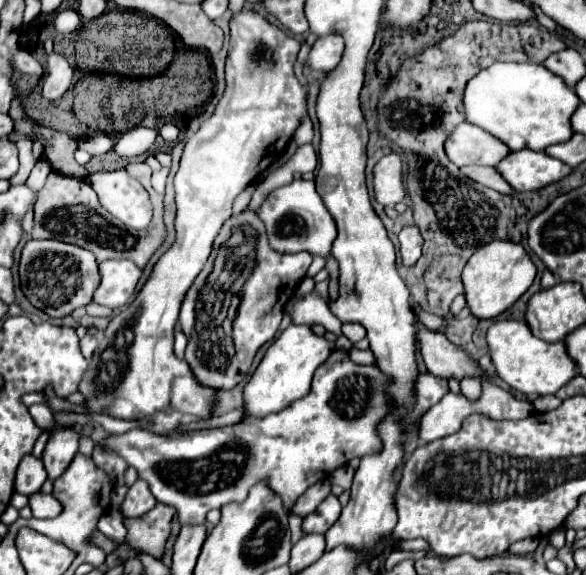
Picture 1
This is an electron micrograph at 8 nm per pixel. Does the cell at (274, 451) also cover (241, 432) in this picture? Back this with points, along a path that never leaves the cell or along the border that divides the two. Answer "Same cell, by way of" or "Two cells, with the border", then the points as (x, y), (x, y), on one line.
Same cell, by way of (265, 442)

